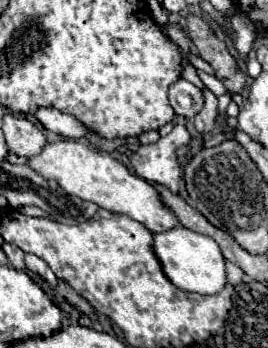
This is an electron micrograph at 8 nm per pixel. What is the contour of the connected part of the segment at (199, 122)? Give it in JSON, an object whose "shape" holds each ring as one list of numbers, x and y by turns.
{"shape":[[202,89,204,93,204,107,202,111,196,115,194,119,194,125,198,129,198,133,210,133,214,129,214,123,216,123,216,115,218,115,218,99,216,95,210,91,210,89]]}

